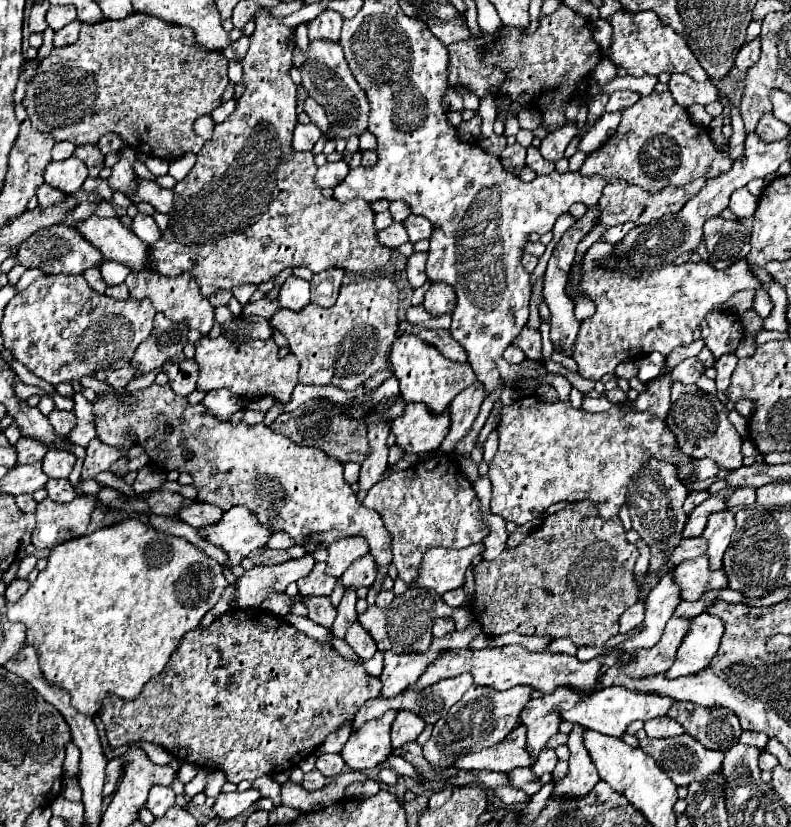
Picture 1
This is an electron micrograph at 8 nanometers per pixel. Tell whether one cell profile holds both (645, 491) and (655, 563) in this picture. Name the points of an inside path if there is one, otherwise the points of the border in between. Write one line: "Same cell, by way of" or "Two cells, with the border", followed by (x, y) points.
Same cell, by way of (653, 488), (663, 506)

